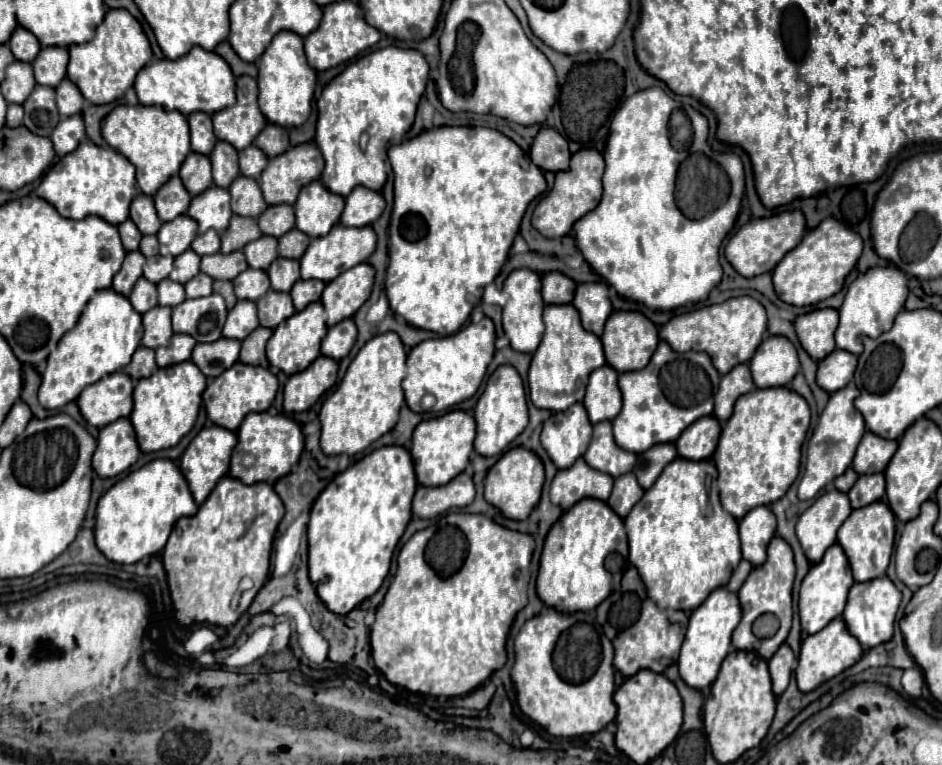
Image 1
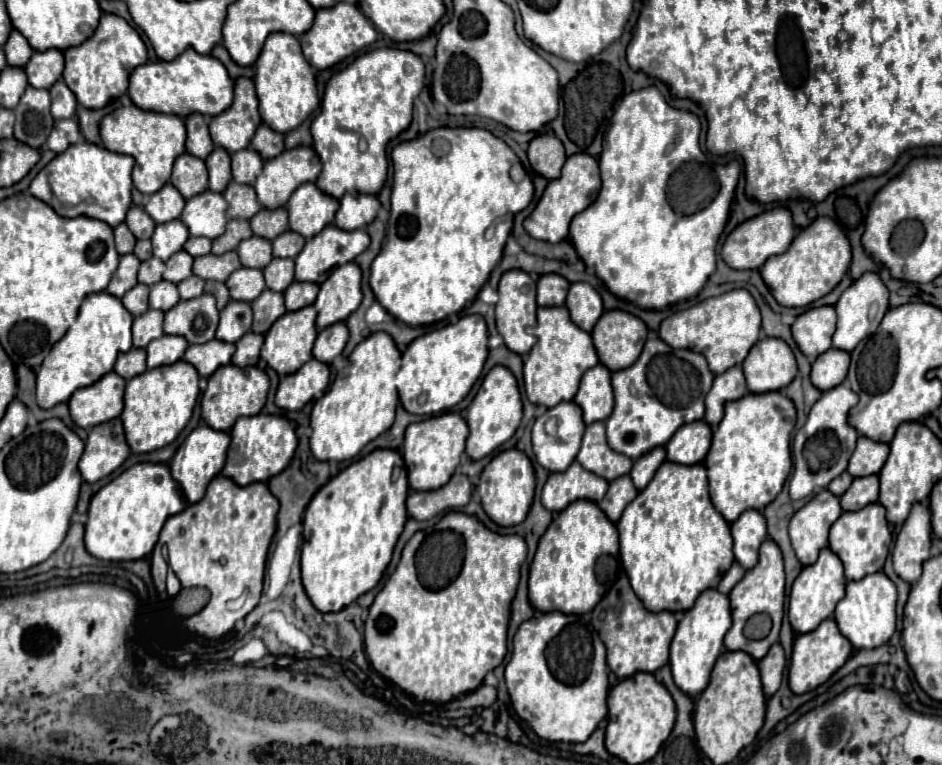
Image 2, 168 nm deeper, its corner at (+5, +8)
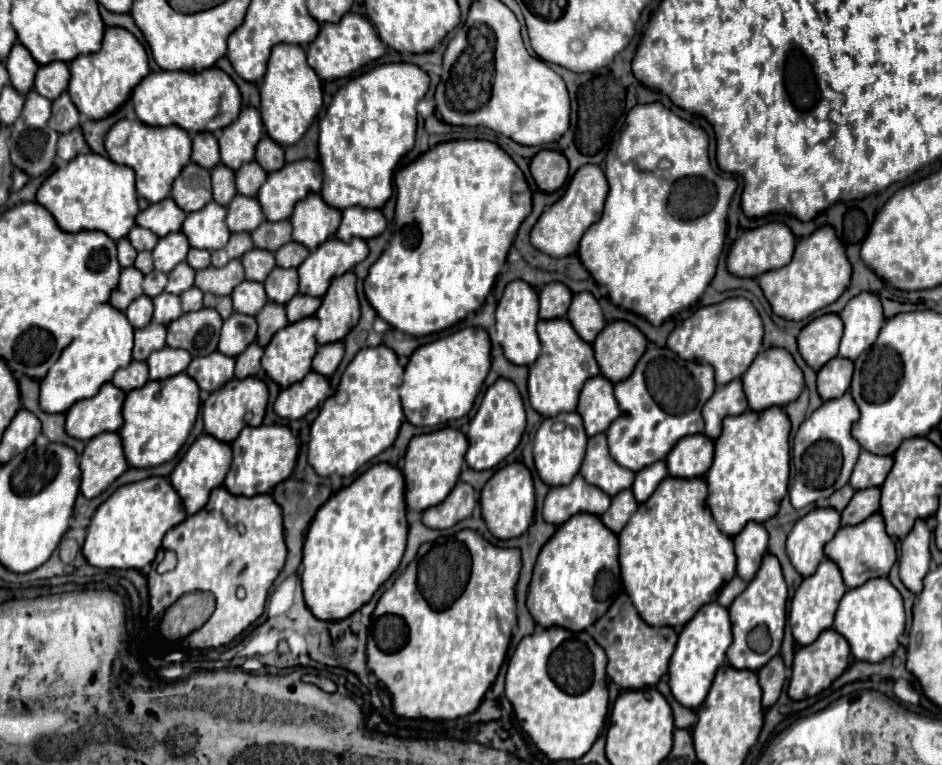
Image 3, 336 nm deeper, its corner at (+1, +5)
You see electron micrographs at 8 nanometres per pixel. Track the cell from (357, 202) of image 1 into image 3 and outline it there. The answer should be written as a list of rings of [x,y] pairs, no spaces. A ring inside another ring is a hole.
[[[352,206],[352,208],[342,210],[342,224],[336,232],[336,238],[350,240],[350,238],[358,236],[358,238],[370,240],[370,238],[382,234],[384,228],[386,228],[386,218],[380,210]]]

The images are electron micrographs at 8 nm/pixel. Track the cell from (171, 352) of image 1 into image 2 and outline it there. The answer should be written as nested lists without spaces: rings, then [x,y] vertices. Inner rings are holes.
[[[162,335],[160,339],[152,341],[146,347],[146,365],[148,369],[154,367],[162,367],[162,365],[172,365],[176,361],[180,361],[184,357],[184,351],[188,347],[188,341],[184,341],[184,337],[168,337]]]

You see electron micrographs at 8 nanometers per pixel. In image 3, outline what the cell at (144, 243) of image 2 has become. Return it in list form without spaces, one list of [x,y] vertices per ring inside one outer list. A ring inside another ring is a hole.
[[[144,250],[144,252],[138,252],[138,258],[136,258],[134,266],[136,266],[136,268],[138,268],[140,272],[144,272],[144,274],[152,272],[152,270],[154,270],[154,262],[152,262],[152,252],[148,252],[148,250]]]

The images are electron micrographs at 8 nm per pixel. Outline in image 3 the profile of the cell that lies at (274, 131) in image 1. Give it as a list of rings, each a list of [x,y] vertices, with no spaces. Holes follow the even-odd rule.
[[[264,136],[258,142],[258,146],[256,146],[256,162],[266,172],[280,170],[286,164],[286,160],[284,160],[284,148],[280,148],[280,144],[276,144],[274,140],[268,140],[268,136]]]

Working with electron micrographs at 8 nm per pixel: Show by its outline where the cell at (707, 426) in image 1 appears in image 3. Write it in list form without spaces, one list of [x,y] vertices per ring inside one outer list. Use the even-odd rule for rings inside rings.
[[[684,436],[684,440],[680,440],[666,458],[668,472],[680,478],[700,478],[712,466],[712,456],[714,442],[708,436]]]

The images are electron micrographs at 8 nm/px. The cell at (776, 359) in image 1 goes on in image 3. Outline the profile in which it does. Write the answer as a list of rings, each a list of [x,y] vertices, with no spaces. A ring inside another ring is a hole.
[[[768,348],[768,350],[762,350],[754,358],[750,368],[742,376],[742,384],[744,384],[744,392],[746,392],[750,408],[760,412],[764,408],[786,406],[788,402],[796,400],[802,386],[804,386],[804,376],[802,376],[802,370],[798,368],[798,364],[794,362],[794,358],[792,358],[792,354],[788,350]]]

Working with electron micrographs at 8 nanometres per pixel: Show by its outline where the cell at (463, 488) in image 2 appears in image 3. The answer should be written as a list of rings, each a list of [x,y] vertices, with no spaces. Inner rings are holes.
[[[458,482],[444,502],[440,502],[438,506],[426,508],[422,512],[422,524],[426,524],[428,528],[440,528],[440,530],[450,528],[456,522],[468,518],[474,510],[474,504],[476,504],[474,488],[466,482]]]

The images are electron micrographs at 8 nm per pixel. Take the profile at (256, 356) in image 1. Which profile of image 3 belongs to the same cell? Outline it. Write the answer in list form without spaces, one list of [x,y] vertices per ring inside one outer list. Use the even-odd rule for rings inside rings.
[[[252,342],[240,356],[236,356],[236,378],[256,376],[260,370],[262,352],[264,352],[264,348],[260,348],[260,344]]]

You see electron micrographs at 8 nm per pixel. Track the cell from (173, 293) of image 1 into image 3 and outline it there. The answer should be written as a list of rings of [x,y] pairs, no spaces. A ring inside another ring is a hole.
[[[162,292],[160,296],[154,296],[154,320],[160,324],[170,324],[172,320],[182,316],[180,298],[172,296],[170,292]]]

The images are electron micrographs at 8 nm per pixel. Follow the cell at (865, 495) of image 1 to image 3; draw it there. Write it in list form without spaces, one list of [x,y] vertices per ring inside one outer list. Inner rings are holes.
[[[874,486],[874,488],[856,490],[848,508],[844,508],[844,512],[842,512],[842,526],[862,522],[870,514],[878,512],[878,508],[880,508],[880,488]]]

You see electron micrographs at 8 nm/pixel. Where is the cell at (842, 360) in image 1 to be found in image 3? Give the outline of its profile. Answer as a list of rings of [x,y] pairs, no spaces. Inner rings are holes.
[[[836,356],[818,372],[818,394],[822,400],[840,398],[850,388],[852,360]]]

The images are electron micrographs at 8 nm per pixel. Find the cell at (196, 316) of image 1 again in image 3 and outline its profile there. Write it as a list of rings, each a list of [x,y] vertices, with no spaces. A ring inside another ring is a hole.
[[[202,308],[196,312],[182,314],[166,328],[166,344],[170,348],[184,348],[196,358],[212,354],[216,350],[222,320],[214,308]]]

